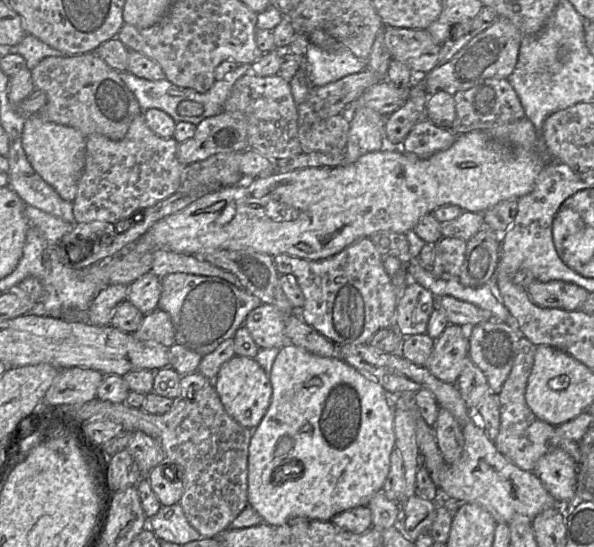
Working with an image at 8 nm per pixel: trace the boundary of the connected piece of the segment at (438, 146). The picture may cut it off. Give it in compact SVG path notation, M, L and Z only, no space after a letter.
M425 117L411 129L401 149L419 158L428 158L450 148L456 137L450 129L439 127Z

